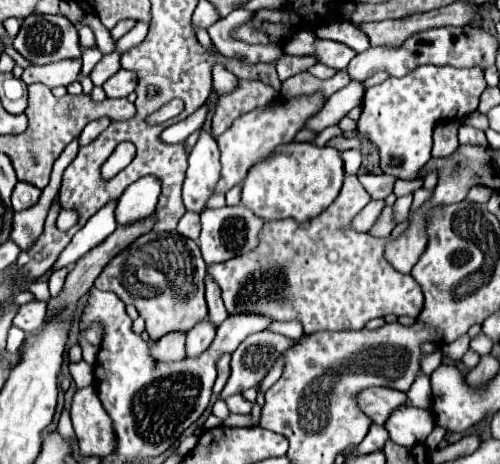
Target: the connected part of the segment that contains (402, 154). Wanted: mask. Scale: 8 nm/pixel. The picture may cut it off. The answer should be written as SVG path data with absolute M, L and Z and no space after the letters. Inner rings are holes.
M418 66L404 78L388 78L386 82L366 90L358 132L366 134L370 142L378 146L380 168L386 174L402 180L414 180L430 160L432 130L436 122L466 118L478 108L478 98L484 88L484 70L478 66Z

